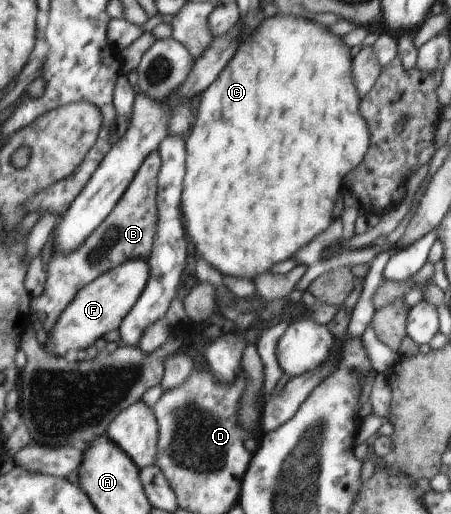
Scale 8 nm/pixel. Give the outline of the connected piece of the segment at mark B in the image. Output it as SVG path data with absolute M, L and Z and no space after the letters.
M159 150L149 154L137 172L135 179L115 204L112 212L99 224L99 227L71 253L51 253L46 267L45 293L33 299L33 307L43 307L46 319L41 335L49 335L65 313L66 307L79 292L93 283L110 269L118 268L130 260L149 260L158 239L160 226L158 210L158 177L162 171L162 154Z

